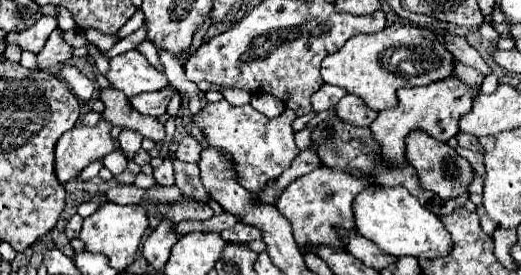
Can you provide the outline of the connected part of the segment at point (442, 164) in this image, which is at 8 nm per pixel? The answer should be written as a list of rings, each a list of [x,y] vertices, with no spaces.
[[[422,130],[408,134],[408,138],[406,138],[406,160],[418,172],[420,186],[438,194],[444,200],[468,194],[468,186],[474,182],[474,170],[472,170],[470,162],[466,158],[458,156],[456,150],[450,148],[448,144],[434,140],[432,136],[426,136]]]

